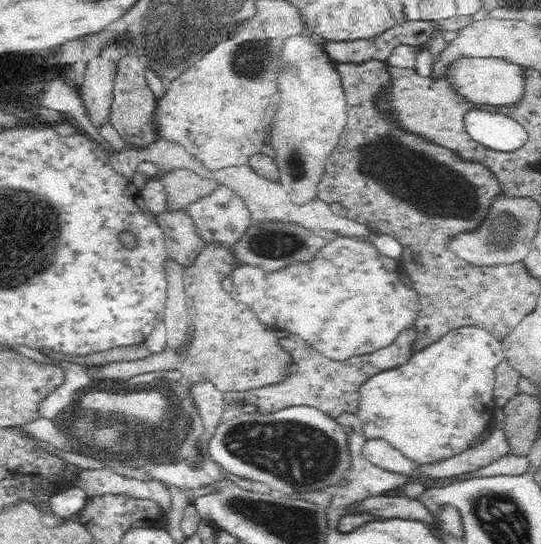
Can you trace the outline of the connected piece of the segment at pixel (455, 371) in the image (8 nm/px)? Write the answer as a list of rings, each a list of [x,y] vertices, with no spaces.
[[[463,326],[449,331],[441,339],[427,347],[421,348],[402,364],[380,371],[361,384],[358,389],[357,416],[361,422],[366,438],[375,437],[387,441],[403,457],[415,464],[434,465],[447,462],[449,459],[471,450],[486,434],[492,423],[492,417],[477,419],[457,419],[447,417],[457,415],[455,399],[493,399],[496,389],[496,365],[504,358],[501,339],[477,326]]]

